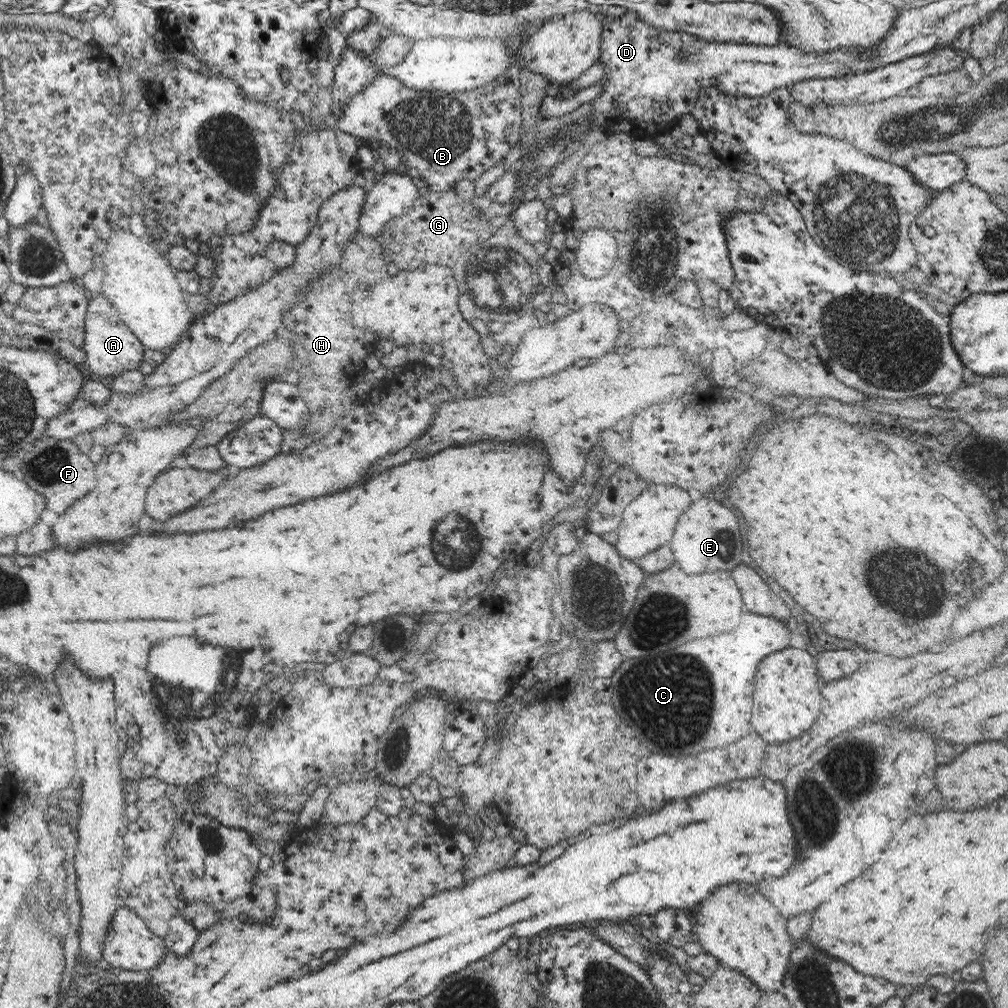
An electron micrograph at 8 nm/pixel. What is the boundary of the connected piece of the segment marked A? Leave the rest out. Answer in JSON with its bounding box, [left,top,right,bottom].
[83,291,146,377]

